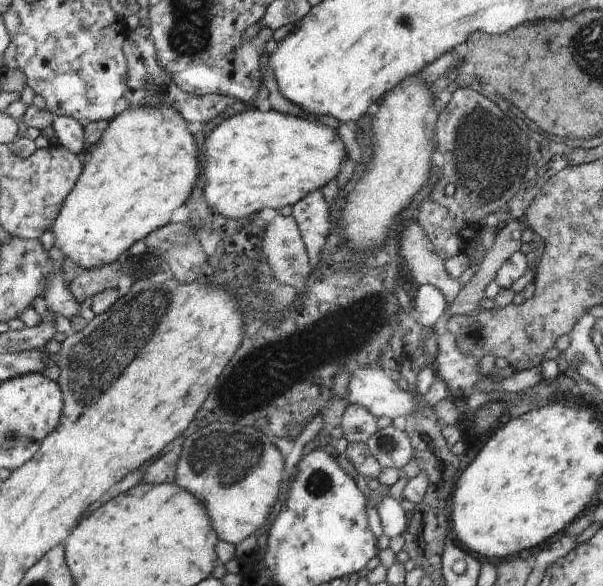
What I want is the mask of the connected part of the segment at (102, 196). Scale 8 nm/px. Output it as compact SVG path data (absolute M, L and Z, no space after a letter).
M139 105L138 107L124 110L113 118L113 120L110 120L109 126L101 135L101 140L87 147L83 157L83 172L81 173L80 179L69 193L59 216L50 228L53 234L55 234L55 245L53 248L56 246L59 247L59 250L61 250L64 255L65 261L67 259L72 260L78 266L78 268L75 269L76 272L102 267L103 265L117 261L117 258L119 258L121 254L126 255L125 252L127 251L125 250L133 246L135 242L142 238L147 238L153 231L164 227L182 213L188 198L192 195L193 189L196 188L199 170L202 170L199 168L199 146L193 137L194 134L187 129L188 124L183 116L181 116L181 113L172 106L163 105L160 107L152 107Z

